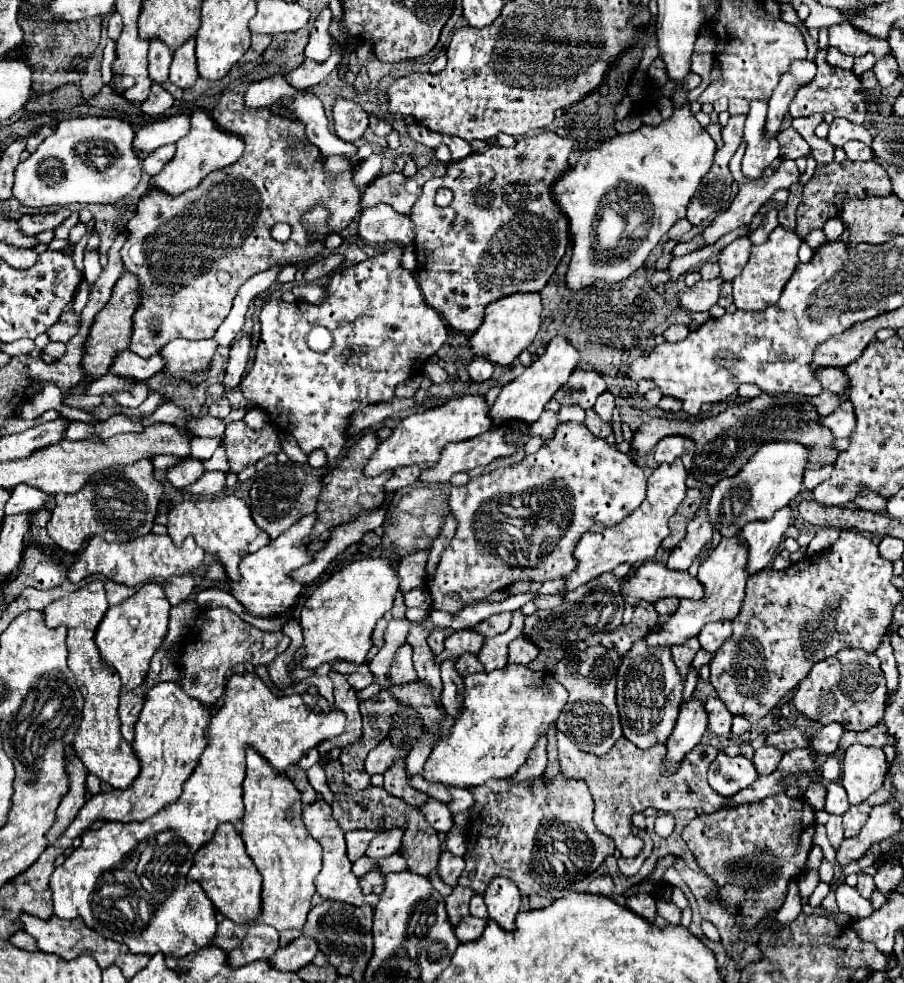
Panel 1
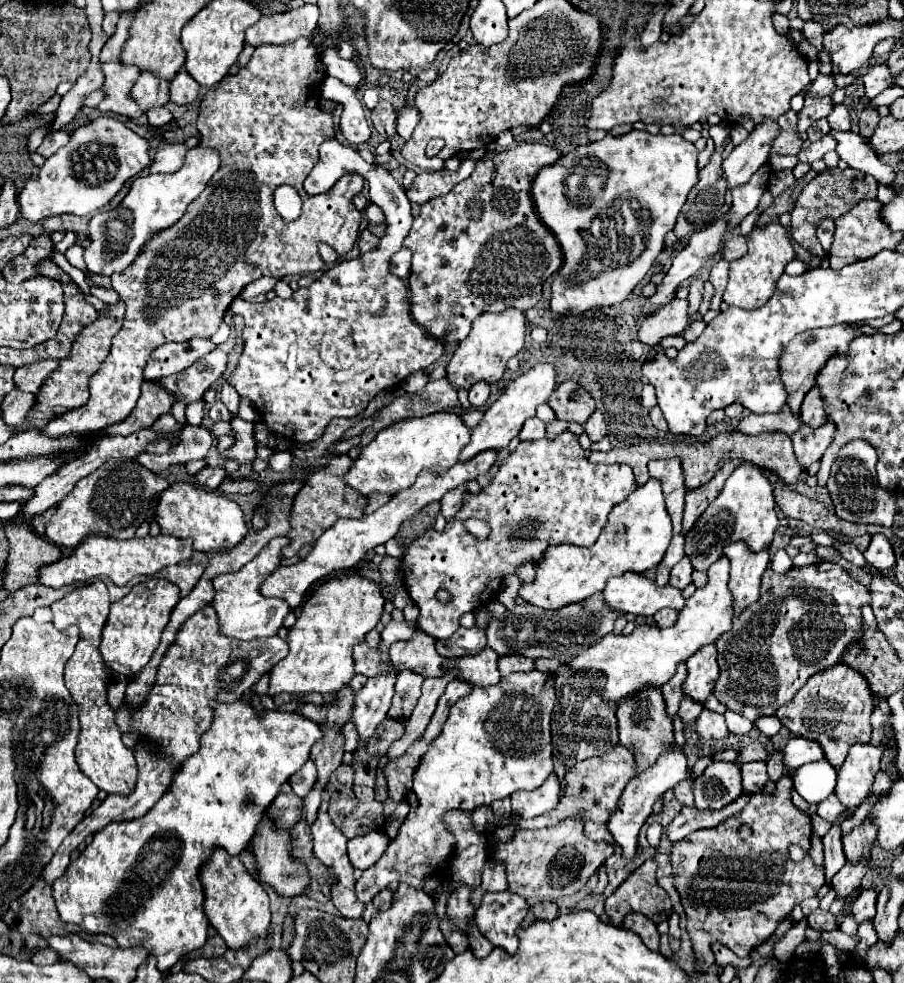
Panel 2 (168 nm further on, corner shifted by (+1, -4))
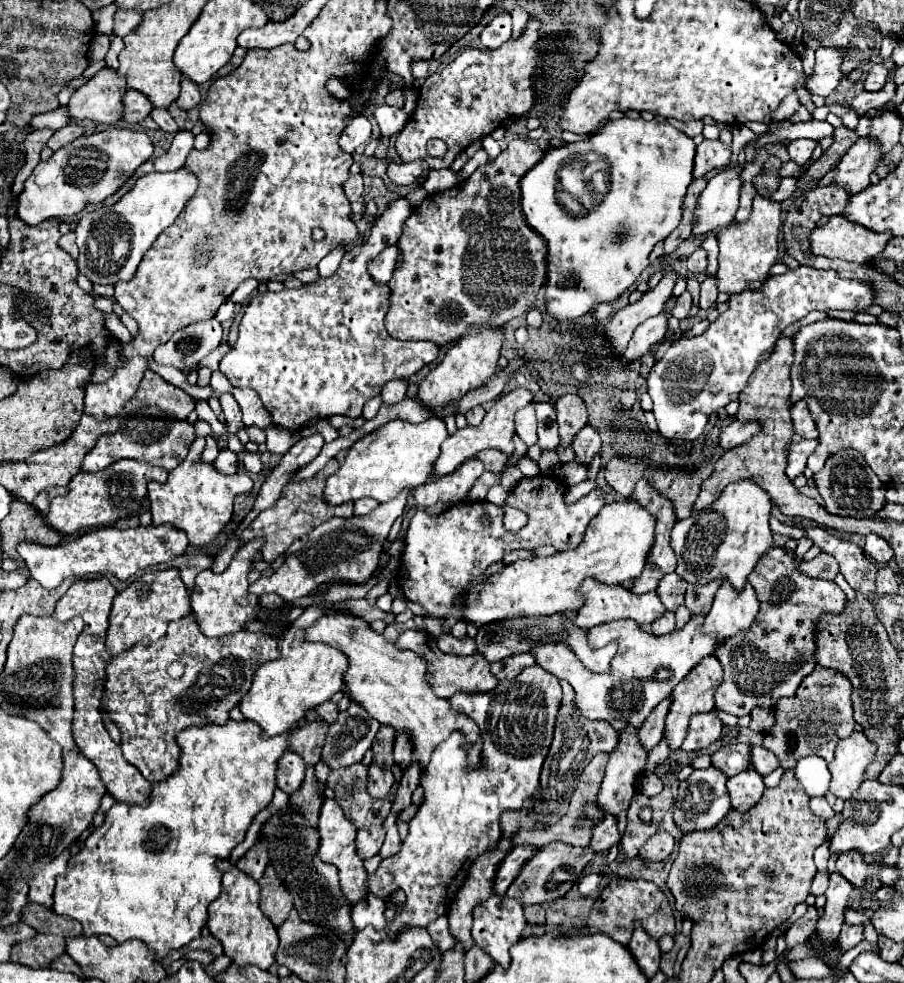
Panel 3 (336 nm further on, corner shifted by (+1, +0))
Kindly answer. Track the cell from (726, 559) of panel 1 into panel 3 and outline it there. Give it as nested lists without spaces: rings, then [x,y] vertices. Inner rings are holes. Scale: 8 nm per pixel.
[[[695,615],[681,631],[663,637],[653,637],[651,633],[641,631],[635,621],[611,621],[593,627],[589,631],[589,645],[593,649],[605,647],[611,641],[619,643],[617,655],[609,665],[609,673],[593,673],[585,669],[585,665],[561,643],[535,645],[529,651],[533,653],[539,667],[571,683],[575,691],[573,705],[583,717],[591,721],[609,721],[617,733],[623,733],[625,725],[639,729],[647,715],[671,695],[675,685],[695,665],[699,665],[707,655],[715,651],[715,637],[701,633],[703,619],[705,615]]]

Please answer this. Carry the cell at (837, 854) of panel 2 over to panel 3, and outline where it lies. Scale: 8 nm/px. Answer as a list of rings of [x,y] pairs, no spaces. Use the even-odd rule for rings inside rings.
[[[817,873],[809,891],[811,895],[823,895],[827,891],[827,885],[829,885],[829,873]]]

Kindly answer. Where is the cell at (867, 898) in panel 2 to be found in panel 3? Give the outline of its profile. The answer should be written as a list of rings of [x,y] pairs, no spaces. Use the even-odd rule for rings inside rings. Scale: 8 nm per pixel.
[[[843,925],[841,939],[839,939],[841,953],[849,951],[851,947],[855,947],[861,939],[863,939],[863,927],[861,925]]]

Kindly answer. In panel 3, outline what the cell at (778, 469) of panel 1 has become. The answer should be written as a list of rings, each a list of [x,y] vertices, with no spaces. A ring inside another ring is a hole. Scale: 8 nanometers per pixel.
[[[735,481],[721,493],[721,497],[701,511],[693,511],[691,517],[675,523],[671,541],[677,553],[677,569],[689,585],[709,585],[715,579],[727,581],[733,589],[743,589],[747,575],[753,571],[761,555],[773,545],[773,533],[769,529],[771,499],[753,481]]]

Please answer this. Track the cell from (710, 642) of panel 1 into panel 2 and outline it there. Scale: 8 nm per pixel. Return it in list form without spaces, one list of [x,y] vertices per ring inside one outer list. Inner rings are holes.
[[[703,645],[693,657],[689,657],[687,669],[689,669],[689,675],[683,683],[683,691],[697,701],[705,701],[713,691],[715,681],[719,679],[717,647]]]

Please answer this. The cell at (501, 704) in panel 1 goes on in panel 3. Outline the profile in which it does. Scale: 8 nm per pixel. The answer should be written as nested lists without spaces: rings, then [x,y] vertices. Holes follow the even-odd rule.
[[[533,665],[533,667],[523,669],[521,675],[513,681],[509,679],[499,681],[499,685],[489,693],[457,693],[449,699],[453,709],[467,715],[479,725],[481,735],[483,735],[483,761],[479,769],[465,767],[467,745],[461,733],[451,733],[451,737],[439,743],[439,747],[431,755],[427,771],[425,775],[421,775],[425,801],[409,823],[409,835],[403,841],[401,853],[397,853],[395,857],[383,859],[379,869],[371,873],[367,879],[369,891],[373,891],[377,897],[387,897],[395,889],[403,889],[407,895],[405,907],[395,915],[391,925],[387,925],[389,937],[397,937],[397,933],[401,933],[401,929],[407,929],[407,927],[427,927],[437,917],[445,915],[449,911],[449,905],[457,889],[461,889],[461,881],[465,881],[477,857],[497,847],[501,839],[501,825],[499,825],[501,813],[521,809],[523,801],[529,799],[533,791],[539,787],[539,773],[541,773],[545,755],[549,751],[549,745],[553,741],[553,725],[555,725],[555,717],[561,705],[561,697],[563,693],[561,693],[559,679],[547,673],[545,669]]]

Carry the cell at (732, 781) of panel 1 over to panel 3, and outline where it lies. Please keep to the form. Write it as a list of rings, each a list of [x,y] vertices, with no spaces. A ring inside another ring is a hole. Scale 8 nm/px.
[[[715,767],[693,771],[689,775],[689,779],[681,781],[679,793],[677,793],[677,799],[673,805],[673,821],[683,835],[691,833],[691,831],[709,831],[729,813],[731,801],[729,801],[725,783],[727,783],[727,777]]]

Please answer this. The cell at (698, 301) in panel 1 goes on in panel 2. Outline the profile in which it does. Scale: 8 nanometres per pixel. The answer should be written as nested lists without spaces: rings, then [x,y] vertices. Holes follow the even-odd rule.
[[[673,297],[665,309],[659,309],[653,313],[653,317],[647,317],[639,327],[639,341],[647,345],[657,345],[667,335],[681,335],[691,319],[689,319],[689,301]]]

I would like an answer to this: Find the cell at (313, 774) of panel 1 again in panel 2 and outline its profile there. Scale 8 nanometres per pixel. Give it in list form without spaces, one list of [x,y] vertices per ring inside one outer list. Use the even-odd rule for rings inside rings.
[[[309,759],[309,761],[289,779],[289,783],[291,783],[295,795],[305,797],[305,795],[315,787],[315,783],[317,783],[317,769],[315,769],[313,761]]]

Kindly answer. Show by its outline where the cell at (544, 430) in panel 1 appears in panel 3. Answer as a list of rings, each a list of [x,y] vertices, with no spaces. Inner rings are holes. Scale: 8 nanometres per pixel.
[[[527,405],[521,409],[515,417],[515,433],[523,439],[527,447],[537,443],[537,419],[535,419],[535,409],[533,405]]]

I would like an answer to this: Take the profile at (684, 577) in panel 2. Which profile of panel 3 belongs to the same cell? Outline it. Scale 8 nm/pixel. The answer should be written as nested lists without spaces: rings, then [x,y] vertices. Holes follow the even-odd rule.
[[[669,573],[663,577],[663,581],[657,585],[657,595],[661,597],[661,603],[665,605],[667,611],[675,613],[679,605],[683,605],[683,597],[685,597],[685,589],[687,589],[687,583],[675,575],[675,573]]]

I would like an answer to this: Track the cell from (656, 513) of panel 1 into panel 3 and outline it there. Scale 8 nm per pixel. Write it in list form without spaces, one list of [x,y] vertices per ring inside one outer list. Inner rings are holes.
[[[621,499],[605,505],[601,513],[589,523],[585,539],[577,549],[561,551],[551,557],[535,557],[533,561],[517,559],[505,565],[499,573],[471,585],[463,603],[465,611],[461,621],[483,627],[487,623],[513,619],[513,617],[537,617],[561,611],[579,609],[581,597],[577,593],[583,579],[591,577],[607,585],[633,585],[635,577],[645,567],[645,559],[653,545],[655,517],[631,499]]]

